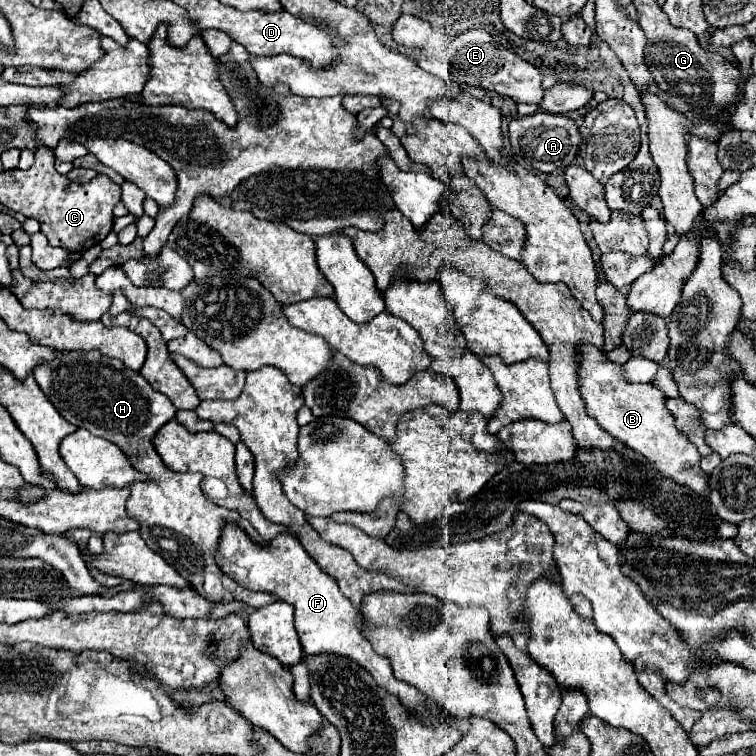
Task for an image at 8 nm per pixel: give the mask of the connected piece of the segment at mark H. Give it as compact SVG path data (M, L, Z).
M56 351L54 361L36 365L34 379L48 401L68 423L84 427L96 437L120 445L130 465L146 473L148 481L136 481L128 485L130 497L126 501L126 511L140 523L138 531L146 545L166 563L170 563L192 585L192 589L218 603L242 601L250 607L264 607L276 601L276 597L270 593L252 593L230 581L230 577L220 573L214 561L220 531L226 521L244 527L244 531L256 543L264 543L262 537L236 511L218 507L204 497L200 489L200 473L176 473L166 469L160 461L160 455L154 453L154 433L176 415L176 407L166 395L154 391L140 373L128 369L122 361L104 357L100 351Z

